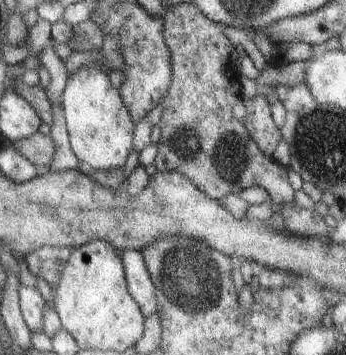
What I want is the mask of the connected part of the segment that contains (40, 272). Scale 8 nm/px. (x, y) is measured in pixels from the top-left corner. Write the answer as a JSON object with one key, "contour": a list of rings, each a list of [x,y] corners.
{"contour":[[[43,245],[32,249],[30,253],[26,253],[23,260],[26,262],[28,271],[38,277],[51,287],[53,292],[58,285],[60,272],[70,255],[71,249],[67,247],[50,247]]]}

